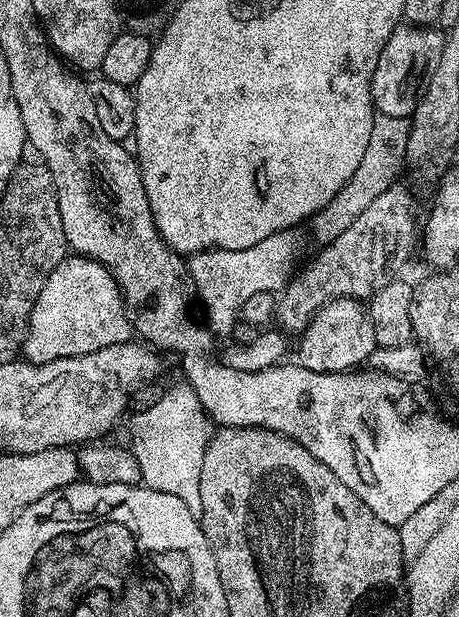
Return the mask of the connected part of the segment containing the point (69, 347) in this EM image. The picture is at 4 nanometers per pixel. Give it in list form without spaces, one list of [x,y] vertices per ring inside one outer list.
[[[68,256],[49,272],[45,288],[41,288],[37,304],[33,304],[21,354],[36,366],[92,354],[99,348],[130,342],[132,338],[133,327],[115,277],[92,258]]]

